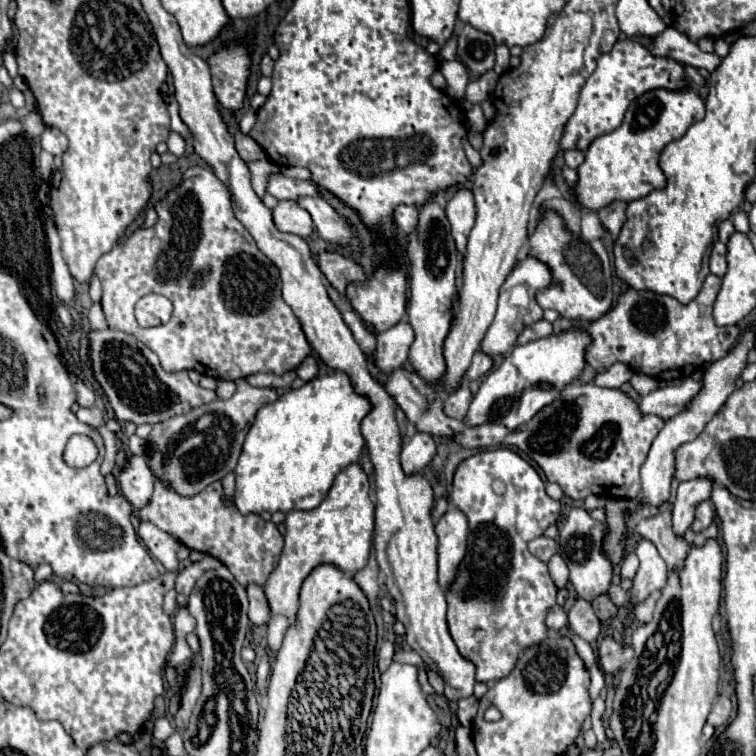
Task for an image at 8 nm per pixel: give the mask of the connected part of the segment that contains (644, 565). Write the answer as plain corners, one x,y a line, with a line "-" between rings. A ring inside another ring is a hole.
641,540
637,544
637,556
639,556
639,570
633,578
633,588
631,588
631,600
641,602
645,600
653,590
661,590
665,586
669,570
665,568
655,544
651,540

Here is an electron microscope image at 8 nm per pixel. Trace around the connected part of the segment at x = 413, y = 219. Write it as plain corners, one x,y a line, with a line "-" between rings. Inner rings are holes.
405,204
397,206
397,210
395,210
395,222
397,222
397,226
403,232
411,234
413,228
417,228
417,212
419,210
415,206
405,206

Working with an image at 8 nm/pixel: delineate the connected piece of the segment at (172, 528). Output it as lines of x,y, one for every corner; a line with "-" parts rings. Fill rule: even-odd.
155,480
153,498
145,508
139,510
139,518
149,520
161,530
173,534
187,548
199,550
223,562
241,586
265,586
269,574
277,566
283,548
283,536
273,522
265,522
257,514
243,516
235,506
225,506
221,482
211,484
193,498
183,498
163,482

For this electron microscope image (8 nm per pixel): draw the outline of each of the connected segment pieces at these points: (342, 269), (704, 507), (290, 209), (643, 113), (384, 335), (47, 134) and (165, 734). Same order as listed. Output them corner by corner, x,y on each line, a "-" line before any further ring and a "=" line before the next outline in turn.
323,252
319,254
319,268
325,274
325,278
341,292
345,294
345,286
349,282
357,282
365,278
365,272
359,264
353,260
337,254
337,252
=
709,500
701,502
699,508
697,508
697,516
695,516
695,522
693,522
693,532
701,532
705,528
709,528
709,524
713,522
713,504
=
293,200
279,202
279,206
273,210
273,222
285,234
295,234
295,236
307,238
313,232
311,216
303,208
299,208
299,204
=
691,88
681,92
651,90
631,102
623,124
611,134
599,136
585,150
585,162
577,168
579,182
575,188
577,202
587,210
601,210
615,200
633,202
665,186
659,168
661,150
675,138
681,138
691,124
705,116
705,102
=
403,322
377,334
375,362
383,374
391,374
407,362
407,352
413,340
413,328
=
47,128
41,136
41,148
51,154
63,154
67,150
67,138
57,128
=
157,718
157,722
155,722
155,730
153,730
155,740
165,742
171,734
173,734
173,726
169,724
169,720
167,720
167,718

